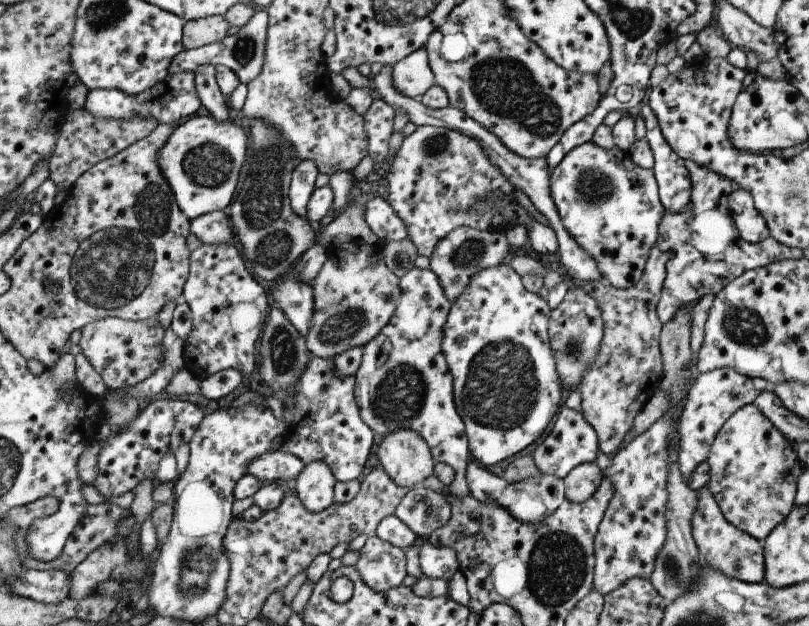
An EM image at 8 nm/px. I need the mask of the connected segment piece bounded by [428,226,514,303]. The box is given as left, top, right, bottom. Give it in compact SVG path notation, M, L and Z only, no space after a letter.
M463 226L450 231L435 244L435 249L428 258L428 268L437 276L445 297L452 303L465 289L468 279L475 272L488 267L497 267L502 262L506 262L513 252L502 231L492 229L479 231Z

